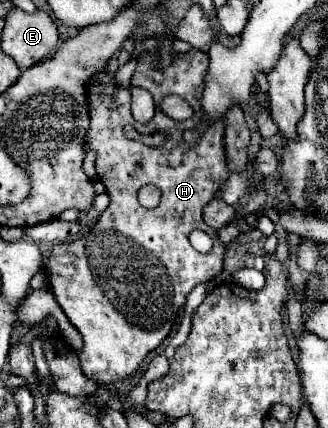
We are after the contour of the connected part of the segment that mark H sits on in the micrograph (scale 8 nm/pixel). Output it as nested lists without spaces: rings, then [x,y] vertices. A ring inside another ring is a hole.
[[[154,50],[138,58],[128,88],[118,86],[110,72],[96,74],[86,86],[90,128],[84,144],[96,152],[98,180],[106,186],[110,204],[88,234],[74,242],[56,244],[44,264],[50,292],[82,334],[84,346],[80,350],[80,364],[82,372],[92,380],[110,384],[132,376],[144,356],[158,348],[168,336],[192,288],[210,282],[222,270],[226,244],[218,238],[218,232],[202,220],[204,206],[220,198],[220,188],[228,180],[224,118],[218,118],[208,130],[200,130],[208,62],[206,52],[194,50],[194,56],[172,52],[170,66],[156,68],[160,66],[160,52]],[[134,86],[146,88],[154,96],[156,114],[148,124],[140,124],[132,118],[130,88]],[[170,94],[184,98],[194,108],[194,118],[178,122],[166,116],[158,104]],[[126,124],[132,124],[140,134],[154,134],[156,128],[168,128],[168,136],[172,138],[160,148],[150,148],[142,142],[128,140],[122,132]],[[186,128],[194,128],[200,134],[192,148],[182,138]],[[146,184],[154,184],[162,190],[162,200],[154,210],[142,208],[136,198],[138,190]],[[194,228],[212,236],[212,252],[200,254],[190,246],[188,236]]]

